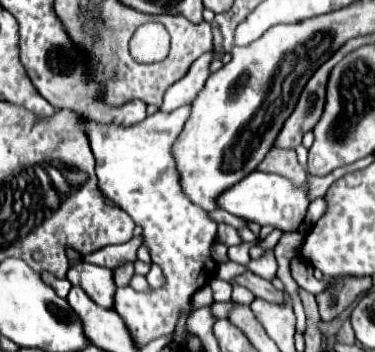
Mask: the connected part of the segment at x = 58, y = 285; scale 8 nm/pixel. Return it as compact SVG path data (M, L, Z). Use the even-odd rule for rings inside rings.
M43 272L43 282L45 284L49 284L61 298L67 298L67 294L69 294L69 290L71 290L71 282L67 280L67 278L63 278L63 280L59 280L59 278L55 278L53 274L49 274L49 272Z

